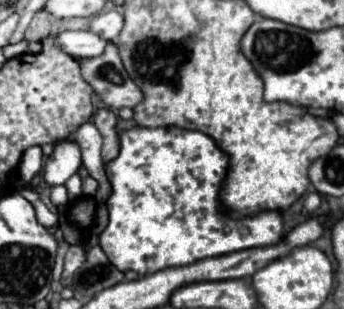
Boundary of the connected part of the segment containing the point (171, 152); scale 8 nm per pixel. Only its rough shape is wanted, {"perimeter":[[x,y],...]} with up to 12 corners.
{"perimeter":[[124,130],[102,250],[146,276],[274,246],[280,212],[226,216],[228,156]]}

